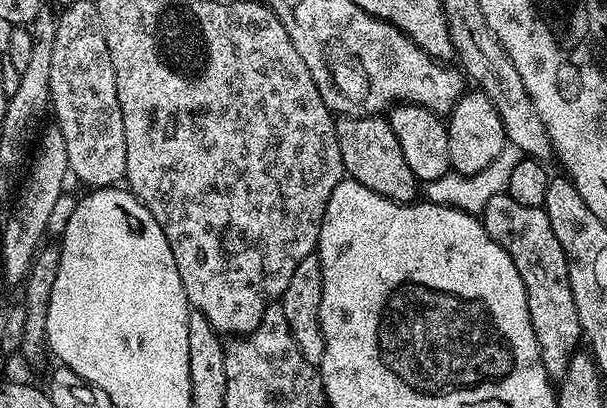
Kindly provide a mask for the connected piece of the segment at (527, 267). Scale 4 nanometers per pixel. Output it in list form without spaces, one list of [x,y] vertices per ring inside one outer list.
[[[503,192],[495,194],[487,203],[483,223],[489,237],[499,246],[503,246],[503,250],[507,250],[511,262],[515,262],[515,270],[519,270],[519,278],[523,278],[527,294],[527,310],[531,314],[531,326],[535,330],[543,366],[550,380],[560,382],[569,365],[569,359],[578,351],[580,344],[577,343],[582,343],[583,333],[579,322],[579,310],[575,310],[575,298],[571,294],[567,258],[563,254],[563,246],[559,246],[559,238],[555,238],[555,230],[551,230],[551,221],[547,219],[544,208],[523,206],[520,202],[515,202],[515,198],[511,198],[508,192]]]

